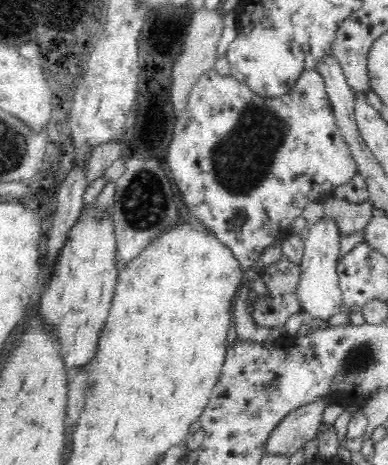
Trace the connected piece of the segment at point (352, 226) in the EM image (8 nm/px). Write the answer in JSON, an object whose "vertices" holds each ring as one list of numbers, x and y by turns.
{"vertices":[[334,196,323,203,325,218,336,225,341,238,364,230,371,217,371,206,372,202,359,205,343,204]]}

